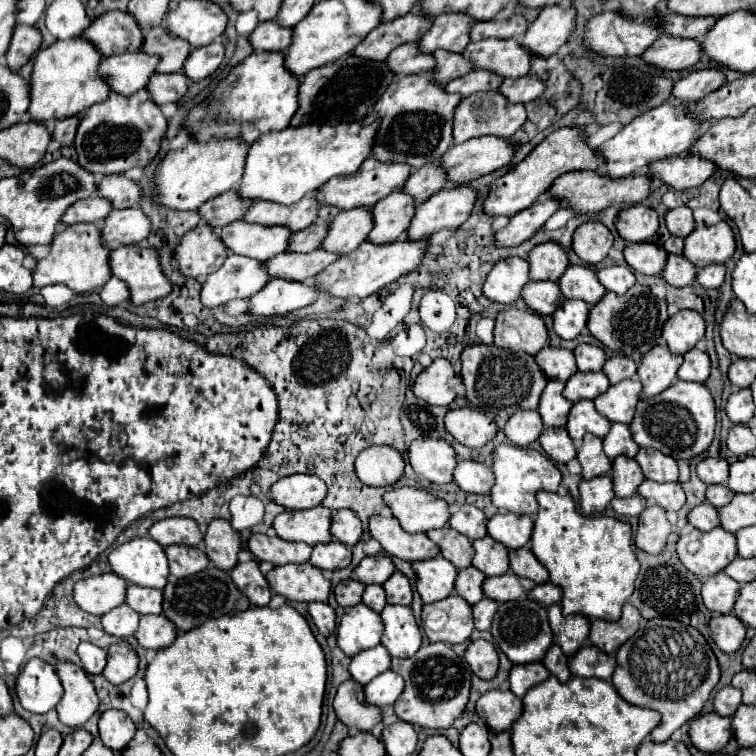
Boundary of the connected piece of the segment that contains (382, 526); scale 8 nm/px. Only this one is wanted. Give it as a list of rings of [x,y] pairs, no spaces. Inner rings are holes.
[[[372,516],[370,518],[370,536],[376,538],[382,550],[388,556],[396,556],[408,562],[434,558],[438,556],[438,546],[426,534],[404,532],[396,518]]]

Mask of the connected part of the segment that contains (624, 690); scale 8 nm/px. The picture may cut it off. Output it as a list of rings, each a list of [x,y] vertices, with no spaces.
[[[656,618],[650,620],[644,630],[638,630],[628,642],[624,642],[616,652],[616,670],[612,674],[612,684],[618,690],[618,694],[640,708],[652,708],[662,714],[660,724],[650,732],[652,742],[666,742],[674,730],[678,730],[682,724],[690,722],[694,716],[700,714],[706,700],[710,698],[710,692],[720,680],[720,668],[716,662],[716,656],[706,642],[706,638],[686,624],[680,624],[670,618]]]

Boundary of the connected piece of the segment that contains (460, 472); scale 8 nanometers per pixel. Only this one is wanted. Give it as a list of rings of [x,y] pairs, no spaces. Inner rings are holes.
[[[462,460],[454,468],[454,484],[464,492],[488,494],[488,488],[492,488],[492,472],[488,472],[488,466],[482,462]]]

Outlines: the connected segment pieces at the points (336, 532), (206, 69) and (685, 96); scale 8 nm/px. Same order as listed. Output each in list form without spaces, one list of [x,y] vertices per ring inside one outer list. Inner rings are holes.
[[[340,510],[340,512],[332,512],[330,530],[338,542],[346,546],[354,546],[362,536],[362,522],[352,510]]]
[[[216,40],[204,48],[196,48],[188,56],[184,74],[188,78],[192,78],[194,82],[200,82],[200,80],[208,78],[210,74],[214,74],[220,68],[222,60],[224,60],[224,44],[220,40]]]
[[[714,68],[696,70],[696,72],[690,72],[686,78],[678,80],[672,96],[684,102],[690,102],[690,100],[698,102],[710,92],[718,90],[724,82],[726,82],[726,76],[722,70],[714,70]]]

